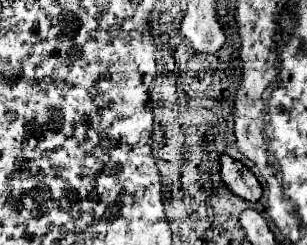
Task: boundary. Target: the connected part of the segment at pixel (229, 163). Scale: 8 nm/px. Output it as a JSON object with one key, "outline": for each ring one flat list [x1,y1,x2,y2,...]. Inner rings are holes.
{"outline":[[220,156,220,164,222,164,222,170,220,170,222,180,236,196,240,196,252,204,260,200,262,186,256,180,256,176,242,162,238,162,230,156]]}

